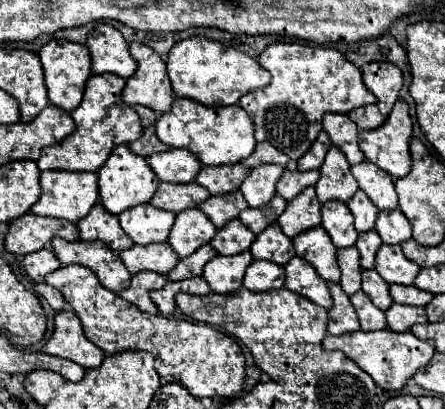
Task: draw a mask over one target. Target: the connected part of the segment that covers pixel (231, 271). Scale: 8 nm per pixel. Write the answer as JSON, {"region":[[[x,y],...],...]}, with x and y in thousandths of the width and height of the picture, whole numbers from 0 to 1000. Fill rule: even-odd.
{"region":[[[544,616],[530,626],[485,626],[458,650],[458,680],[472,694],[476,714],[517,719],[544,699],[544,680],[562,641],[562,616]]]}

